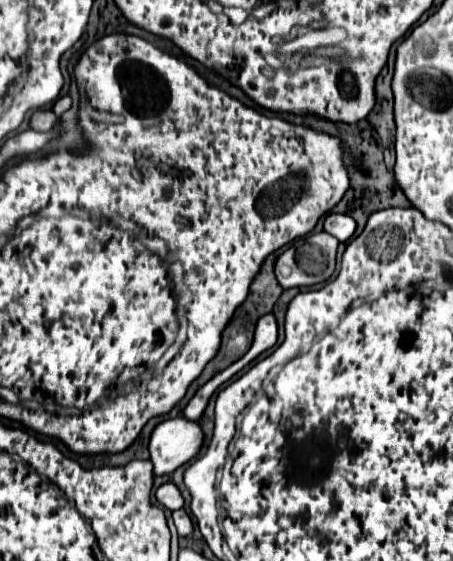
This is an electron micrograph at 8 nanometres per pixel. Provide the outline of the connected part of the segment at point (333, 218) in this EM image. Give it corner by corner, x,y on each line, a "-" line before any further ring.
330,213
324,219
324,231
334,235
338,241
348,241
354,235
354,231
356,231
356,221
350,215

